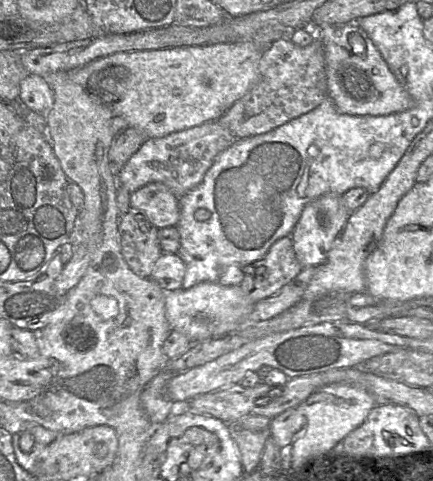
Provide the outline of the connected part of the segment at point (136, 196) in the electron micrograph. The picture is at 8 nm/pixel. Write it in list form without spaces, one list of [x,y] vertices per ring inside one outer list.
[[[159,182],[149,183],[132,193],[130,205],[141,210],[159,230],[176,227],[180,218],[179,198]]]

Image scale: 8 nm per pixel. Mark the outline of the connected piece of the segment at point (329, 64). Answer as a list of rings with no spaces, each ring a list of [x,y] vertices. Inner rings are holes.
[[[356,20],[344,24],[310,25],[306,28],[315,30],[316,37],[323,44],[328,97],[340,112],[353,116],[384,116],[403,112],[412,107],[410,94],[396,79],[371,38]]]

